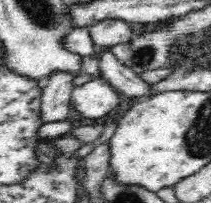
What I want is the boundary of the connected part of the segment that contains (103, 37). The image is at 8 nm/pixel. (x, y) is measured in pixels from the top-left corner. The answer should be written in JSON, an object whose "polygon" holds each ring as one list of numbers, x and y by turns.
{"polygon":[[117,18,102,19,89,26,89,32,91,32,93,43,103,48,110,48,119,43,129,43,135,39,131,22]]}

